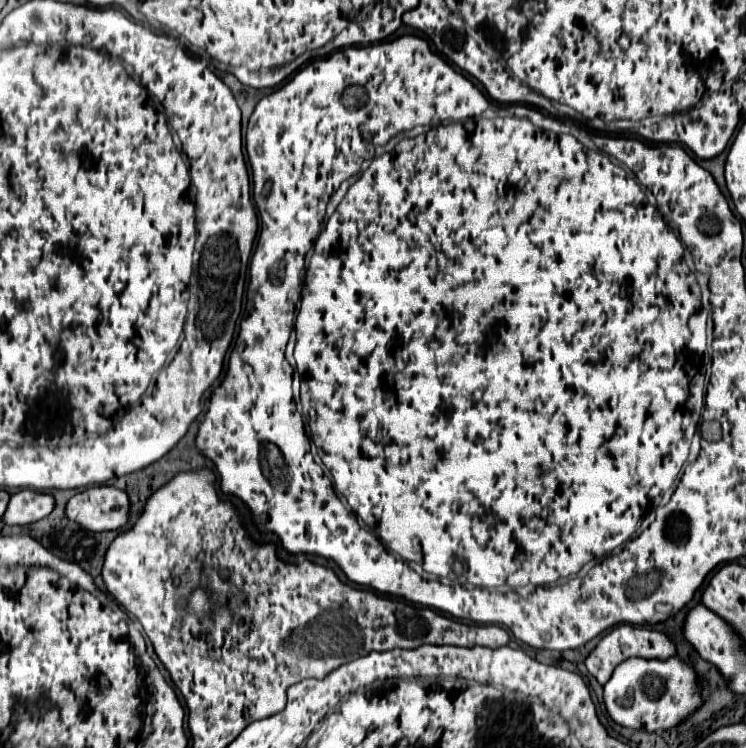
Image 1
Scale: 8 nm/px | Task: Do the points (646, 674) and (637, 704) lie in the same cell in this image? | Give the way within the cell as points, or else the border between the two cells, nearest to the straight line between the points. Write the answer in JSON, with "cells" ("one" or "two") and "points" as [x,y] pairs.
{"cells":"one","points":[[639,688]]}

